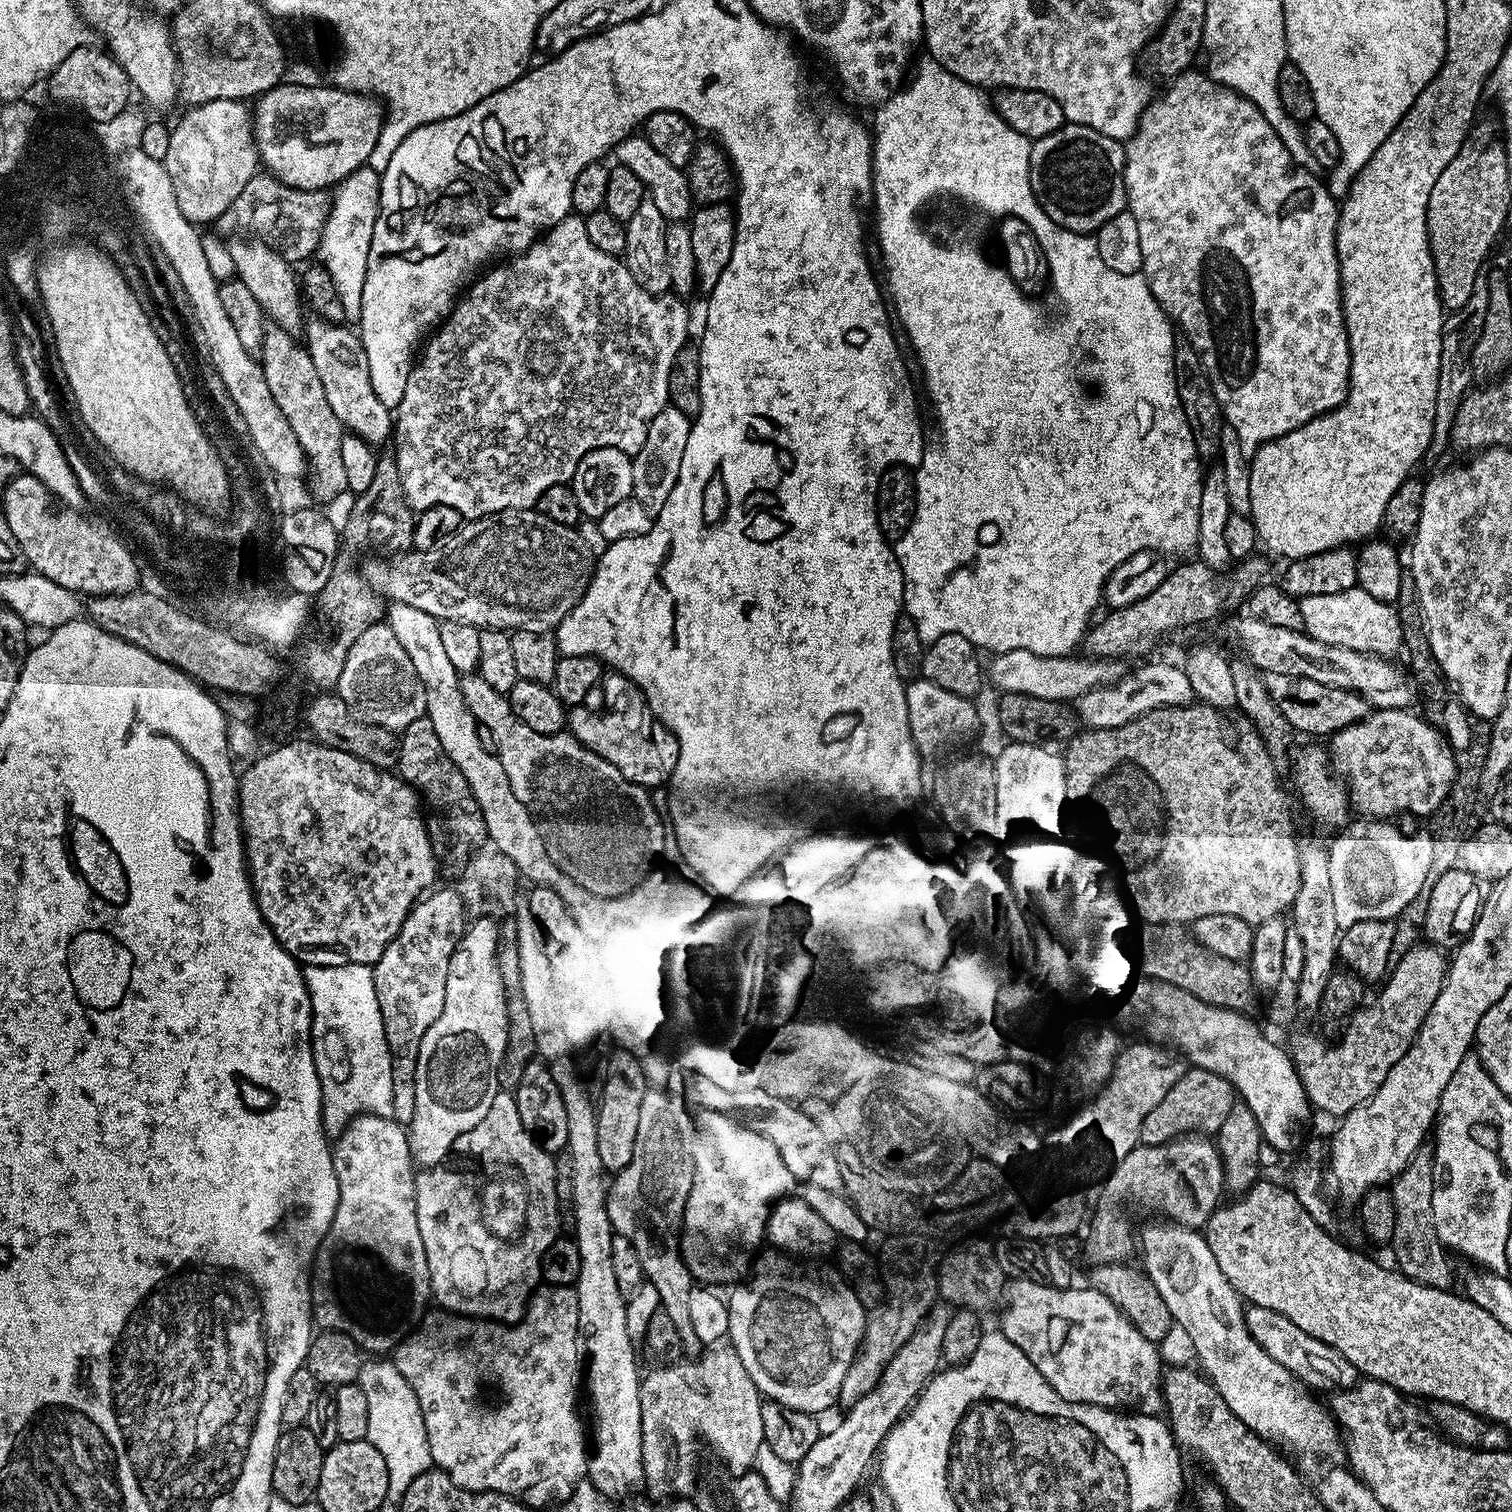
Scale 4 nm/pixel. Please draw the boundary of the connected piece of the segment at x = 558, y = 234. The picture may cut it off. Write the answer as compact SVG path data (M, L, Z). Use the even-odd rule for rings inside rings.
M569 214L565 220L555 221L539 242L531 244L525 252L513 255L509 260L512 260L509 264L497 263L493 272L485 271L459 297L448 319L435 329L434 335L423 345L418 359L412 365L410 378L406 378L402 402L398 402L394 410L394 455L404 497L413 513L425 512L430 506L439 504L454 506L454 510L458 510L464 518L532 508L537 498L550 490L550 486L571 481L578 462L587 452L595 448L621 448L623 452L635 454L642 450L642 442L646 442L646 430L654 414L661 412L669 403L670 366L680 347L689 339L688 308L681 297L675 294L652 296L642 290L642 286L634 282L634 274L630 274L621 257L606 254L598 250L594 242L590 242L584 217L579 214Z

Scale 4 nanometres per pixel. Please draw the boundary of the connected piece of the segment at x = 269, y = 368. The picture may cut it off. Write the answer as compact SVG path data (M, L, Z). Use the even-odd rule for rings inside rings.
M265 327L258 360L263 365L266 383L274 402L286 416L286 421L297 435L297 441L307 457L310 471L306 481L308 480L309 486L312 487L313 498L336 500L348 492L346 470L342 466L342 438L346 429L338 422L338 414L330 410L326 390L322 390L322 381L318 379L318 370L314 370L314 362L307 347L300 345L299 348L296 339L293 333L281 328Z

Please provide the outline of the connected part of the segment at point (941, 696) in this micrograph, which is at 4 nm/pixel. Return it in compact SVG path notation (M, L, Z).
M923 678L911 681L905 687L905 692L911 734L916 748L923 757L928 758L928 755L958 744L977 732L980 726L980 714L973 699L954 694L953 691Z

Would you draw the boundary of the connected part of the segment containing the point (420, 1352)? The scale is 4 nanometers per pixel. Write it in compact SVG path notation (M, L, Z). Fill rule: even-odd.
M537 1287L528 1301L524 1317L517 1324L501 1324L494 1320L461 1316L447 1310L429 1311L420 1321L415 1332L410 1333L400 1343L400 1347L394 1353L394 1363L400 1371L399 1379L405 1380L416 1395L416 1406L424 1419L433 1465L441 1472L445 1472L458 1486L462 1486L462 1490L497 1492L503 1496L519 1497L524 1494L520 1492L528 1492L531 1488L538 1487L539 1484L550 1483L551 1480L565 1480L568 1486L572 1486L585 1479L590 1452L586 1447L586 1428L580 1425L580 1412L576 1409L576 1399L579 1396L581 1399L582 1396L582 1345L578 1330L578 1294L575 1287ZM480 1384L493 1384L501 1392L500 1405L493 1412L483 1412L480 1409L480 1400L476 1397L480 1392Z

